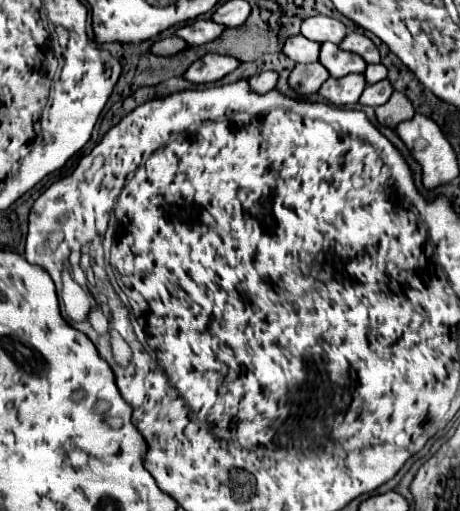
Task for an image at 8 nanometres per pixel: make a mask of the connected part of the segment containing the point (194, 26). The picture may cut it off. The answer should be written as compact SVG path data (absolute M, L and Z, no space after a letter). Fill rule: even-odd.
M198 19L198 21L178 29L176 35L182 37L188 45L204 45L204 43L218 39L224 29L226 29L224 25L212 23L212 19Z

